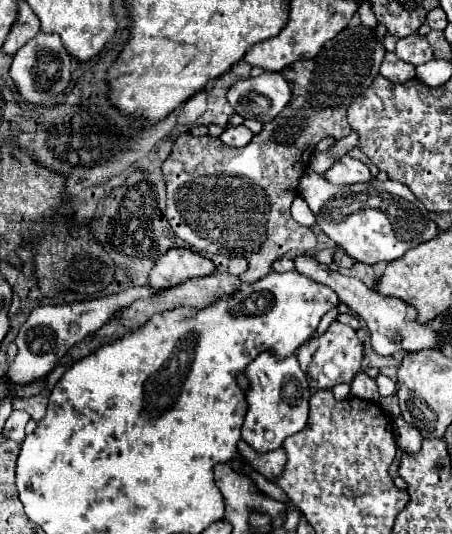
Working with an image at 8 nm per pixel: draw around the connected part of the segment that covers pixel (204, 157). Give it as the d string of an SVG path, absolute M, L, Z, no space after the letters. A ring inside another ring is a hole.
M363 24L349 26L347 30L337 34L331 42L327 42L327 46L323 46L323 50L319 52L319 58L311 58L307 62L295 62L295 64L287 66L287 70L283 70L287 82L293 88L293 98L285 106L285 110L281 110L279 116L275 116L271 122L263 124L263 130L257 136L253 136L253 140L247 146L231 148L213 136L195 138L191 134L181 134L173 144L173 152L163 162L163 178L167 184L167 220L169 220L173 232L181 240L189 242L197 252L223 256L223 246L215 246L215 242L227 242L227 246L239 246L241 256L245 256L249 260L249 268L247 268L247 272L243 272L239 276L229 276L226 272L218 272L211 276L205 276L205 278L191 278L179 286L173 286L173 288L161 292L159 298L133 302L127 310L121 310L117 316L113 316L97 332L97 338L101 338L101 340L121 338L127 332L145 326L145 322L153 314L175 310L179 306L207 308L207 306L215 304L221 296L235 294L243 282L253 284L253 282L261 280L265 274L269 274L271 264L277 258L281 258L283 254L287 254L289 250L299 250L299 252L313 250L315 242L317 242L315 234L311 232L311 228L297 224L289 214L289 206L297 194L295 192L297 182L305 170L303 158L307 158L307 164L309 164L315 144L319 140L323 140L325 136L333 136L333 138L341 140L351 132L351 126L347 122L347 106L359 94L363 94L369 88L371 80L379 74L379 66L385 58L385 52L387 50L381 44L381 36L377 30L371 30Z

